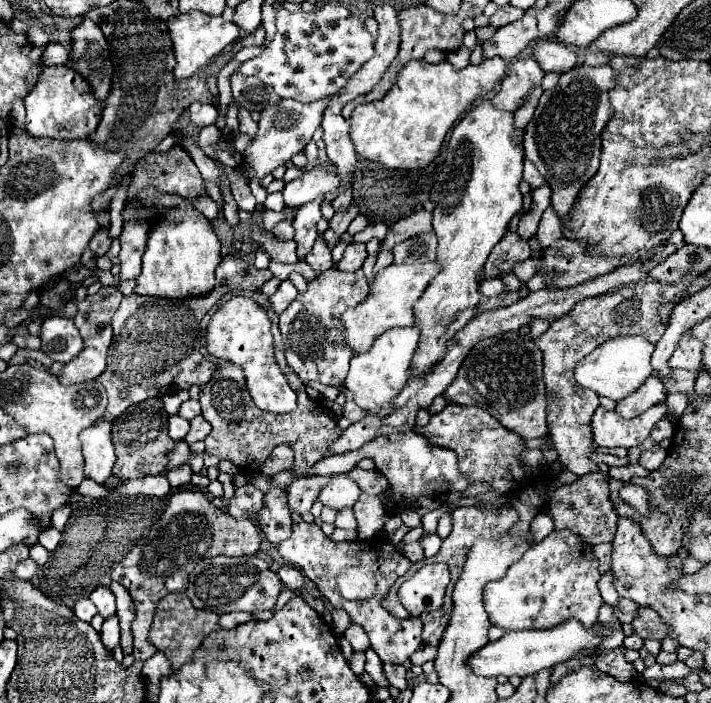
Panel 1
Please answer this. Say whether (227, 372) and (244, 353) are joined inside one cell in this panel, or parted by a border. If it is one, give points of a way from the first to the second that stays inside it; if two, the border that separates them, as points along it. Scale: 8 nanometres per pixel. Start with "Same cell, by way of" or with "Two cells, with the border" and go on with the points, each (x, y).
Two cells, with the border (216, 361), (229, 361), (242, 367), (245, 384), (252, 396), (252, 401), (262, 411), (291, 413), (294, 409), (297, 409), (297, 395)

